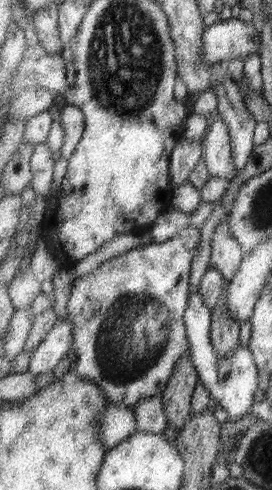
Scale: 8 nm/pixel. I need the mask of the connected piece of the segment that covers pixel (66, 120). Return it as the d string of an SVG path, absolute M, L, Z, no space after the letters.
M67 103L64 104L60 115L61 125L65 133L60 151L63 158L70 160L83 139L86 118L84 118L84 112L78 106Z

